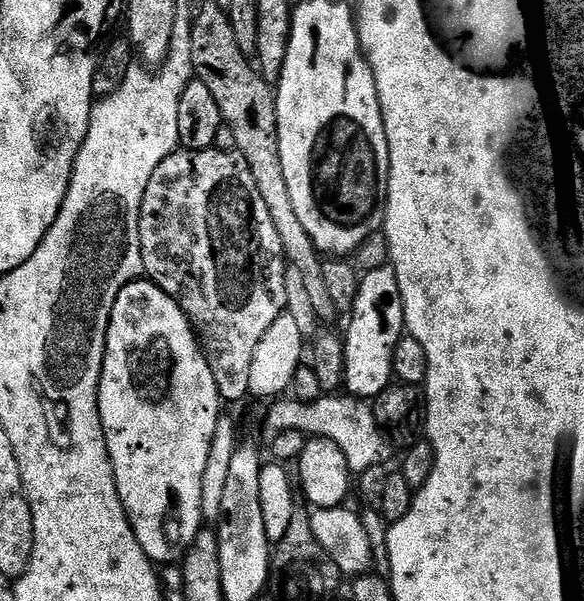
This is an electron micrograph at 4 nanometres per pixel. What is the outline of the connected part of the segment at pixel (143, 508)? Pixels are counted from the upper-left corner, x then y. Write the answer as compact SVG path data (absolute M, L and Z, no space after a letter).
M135 281L120 289L116 297L116 305L112 305L112 317L106 334L106 352L102 376L98 386L98 408L100 421L104 429L104 437L108 445L110 460L114 466L116 489L120 493L120 501L130 518L130 527L136 533L136 541L144 549L144 553L155 565L174 565L182 561L193 543L199 530L204 527L202 517L202 482L204 481L204 465L208 465L208 453L212 449L212 437L216 433L216 425L224 415L224 404L216 389L216 377L212 377L212 369L206 360L206 354L198 342L198 336L186 315L180 309L178 302L168 293L164 293L156 284L149 281Z

